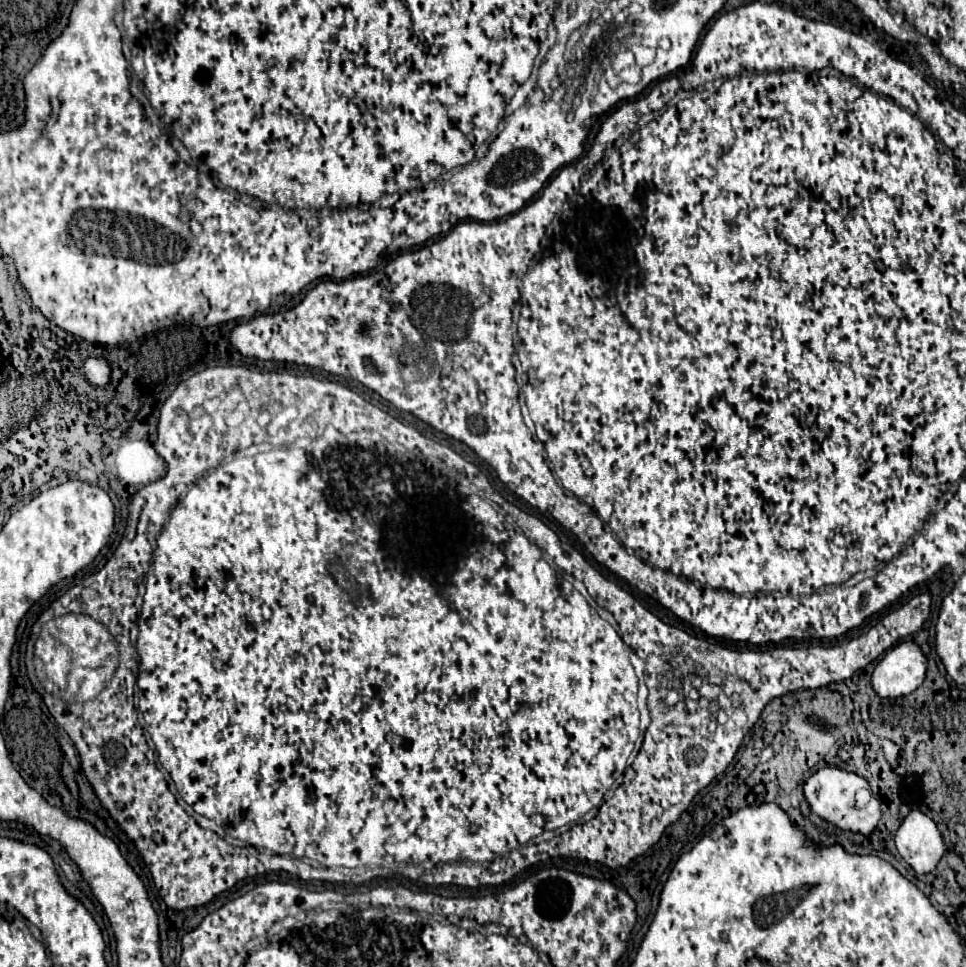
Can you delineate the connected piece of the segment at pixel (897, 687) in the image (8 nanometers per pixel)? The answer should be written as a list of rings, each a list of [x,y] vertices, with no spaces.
[[[903,641],[889,649],[877,663],[871,685],[881,697],[901,697],[913,693],[927,673],[927,657],[915,641]]]

